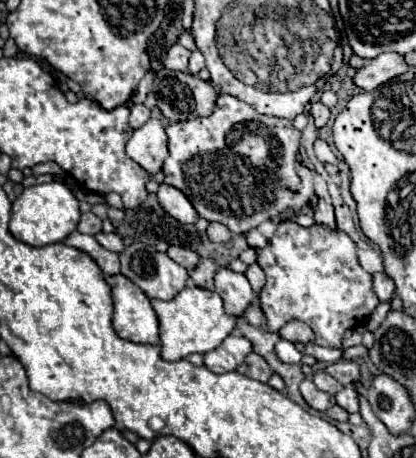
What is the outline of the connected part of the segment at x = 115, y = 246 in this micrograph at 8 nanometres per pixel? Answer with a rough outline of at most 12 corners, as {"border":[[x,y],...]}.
{"border":[[99,232],[95,238],[109,252],[121,254],[125,244],[117,234]]}

